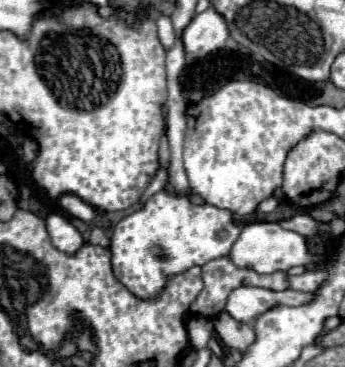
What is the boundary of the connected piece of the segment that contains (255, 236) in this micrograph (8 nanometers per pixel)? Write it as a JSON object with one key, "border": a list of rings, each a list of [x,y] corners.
{"border":[[[251,222],[241,228],[239,238],[233,242],[229,250],[229,258],[239,268],[251,268],[259,274],[271,274],[279,270],[289,270],[291,266],[311,266],[319,264],[321,260],[307,250],[307,240],[291,230],[281,228],[275,222]]]}

